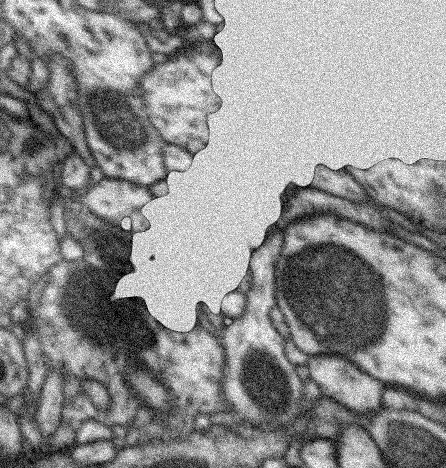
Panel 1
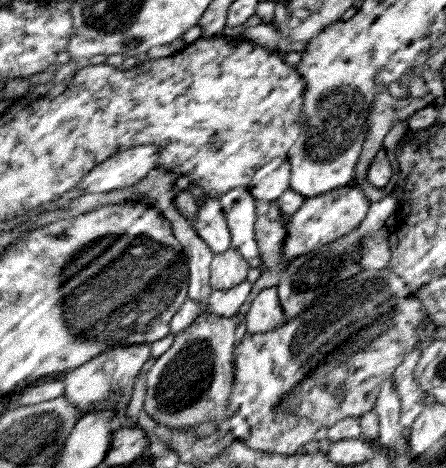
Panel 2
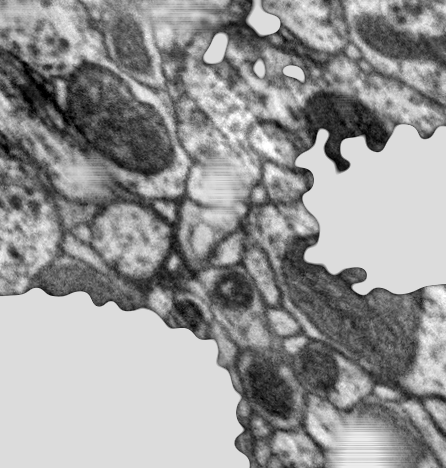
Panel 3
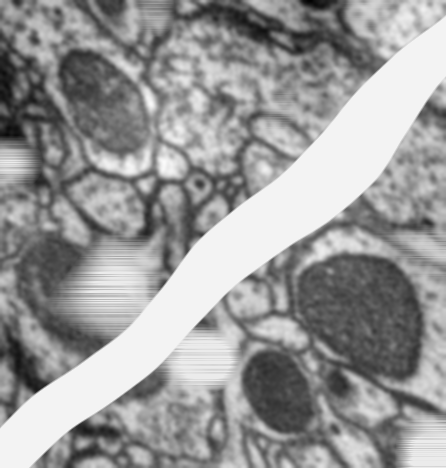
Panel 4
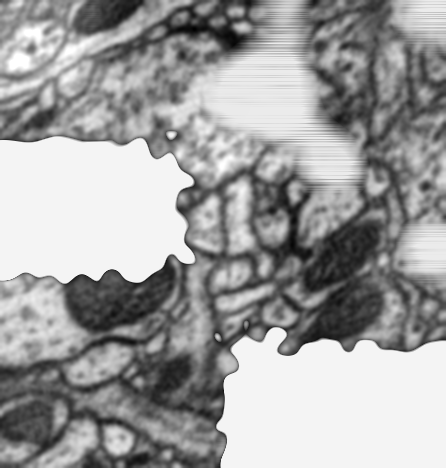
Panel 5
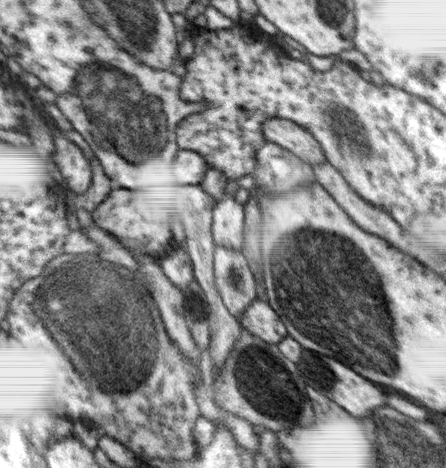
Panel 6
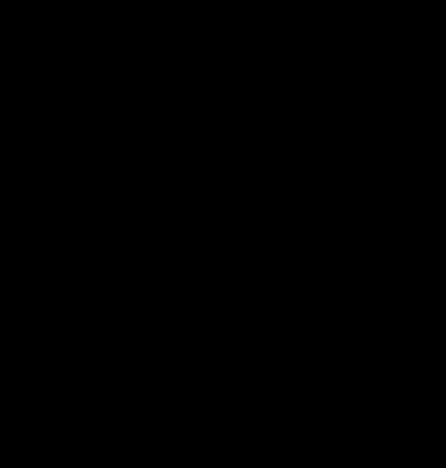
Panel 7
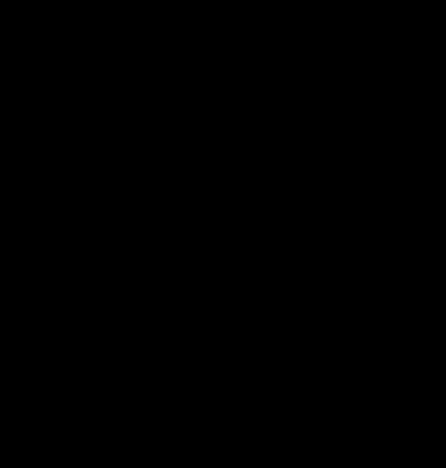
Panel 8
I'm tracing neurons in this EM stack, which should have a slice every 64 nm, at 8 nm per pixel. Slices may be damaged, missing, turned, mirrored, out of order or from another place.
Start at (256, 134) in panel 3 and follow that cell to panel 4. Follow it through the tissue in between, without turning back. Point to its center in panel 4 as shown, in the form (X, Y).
(293, 144)

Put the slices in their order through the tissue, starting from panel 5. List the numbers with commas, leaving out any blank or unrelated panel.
5, 1, 2, 4, 6, 3

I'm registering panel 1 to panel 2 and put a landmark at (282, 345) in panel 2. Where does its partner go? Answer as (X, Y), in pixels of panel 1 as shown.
(161, 339)

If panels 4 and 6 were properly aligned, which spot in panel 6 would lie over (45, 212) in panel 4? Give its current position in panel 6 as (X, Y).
(71, 236)

